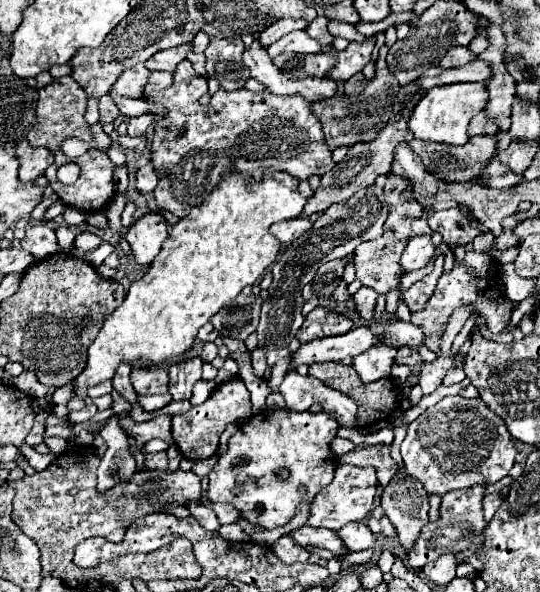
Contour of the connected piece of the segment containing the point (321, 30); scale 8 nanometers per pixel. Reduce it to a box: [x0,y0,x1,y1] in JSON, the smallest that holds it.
[305,17,333,47]

